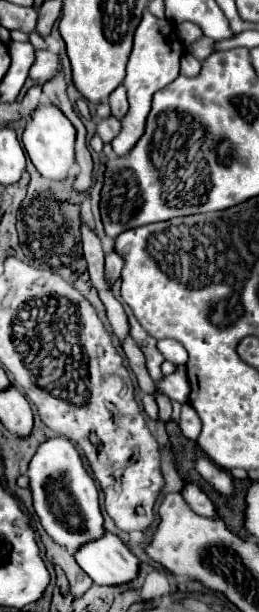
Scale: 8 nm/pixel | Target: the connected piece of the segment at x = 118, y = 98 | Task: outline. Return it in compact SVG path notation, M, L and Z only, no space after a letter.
M118 86L118 90L114 90L114 94L110 94L108 98L108 104L110 104L110 110L112 114L120 120L126 110L128 110L128 100L126 100L126 88L124 86Z

